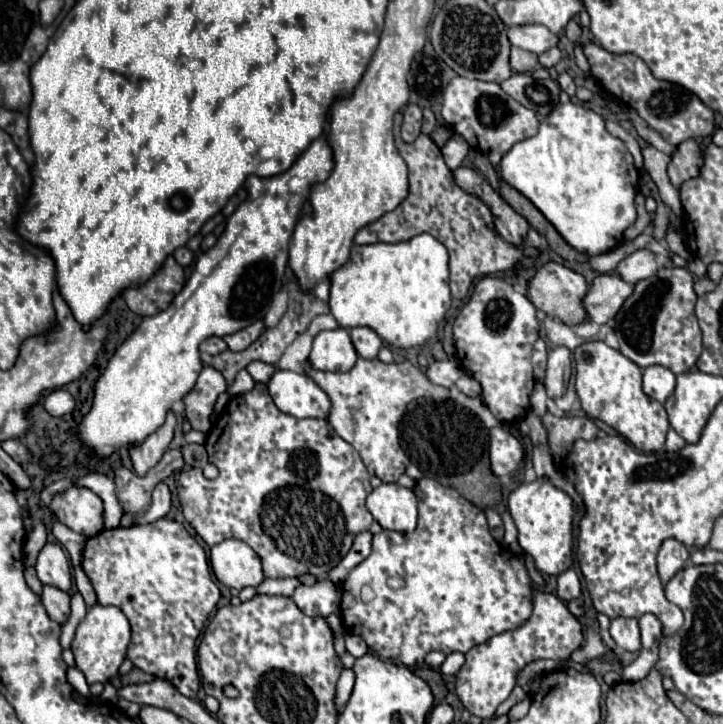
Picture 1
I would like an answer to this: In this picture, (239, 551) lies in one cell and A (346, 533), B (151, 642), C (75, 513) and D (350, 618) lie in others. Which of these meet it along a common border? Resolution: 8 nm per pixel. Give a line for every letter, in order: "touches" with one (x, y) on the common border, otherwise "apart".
A: touches (250, 547)
B: touches (209, 564)
C: apart
D: apart

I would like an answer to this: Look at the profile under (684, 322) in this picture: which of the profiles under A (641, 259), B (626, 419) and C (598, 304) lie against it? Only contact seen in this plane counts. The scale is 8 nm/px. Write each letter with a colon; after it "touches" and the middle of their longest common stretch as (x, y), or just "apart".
A: touches (647, 277)
B: touches (630, 359)
C: touches (622, 303)

